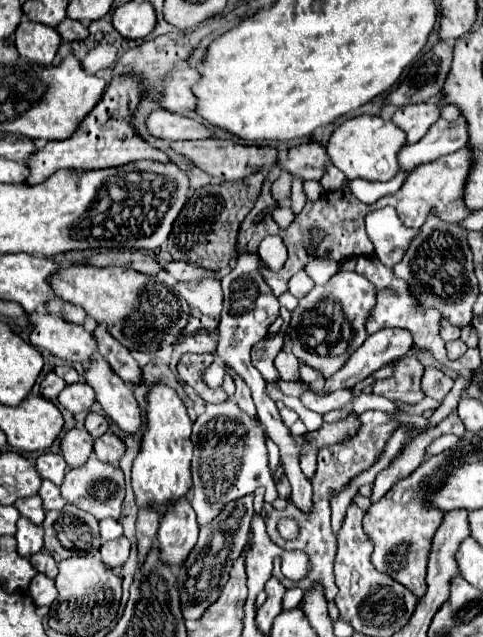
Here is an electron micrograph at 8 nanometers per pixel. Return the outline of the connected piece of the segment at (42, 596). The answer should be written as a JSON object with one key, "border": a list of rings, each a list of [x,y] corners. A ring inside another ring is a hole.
{"border":[[[36,574],[34,580],[30,582],[30,596],[34,598],[36,606],[50,606],[58,598],[54,580],[50,580],[44,574]]]}

